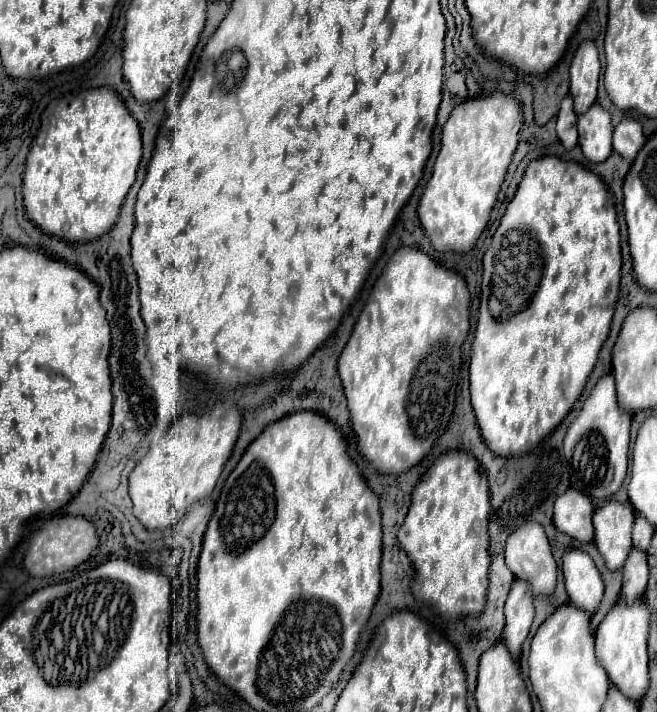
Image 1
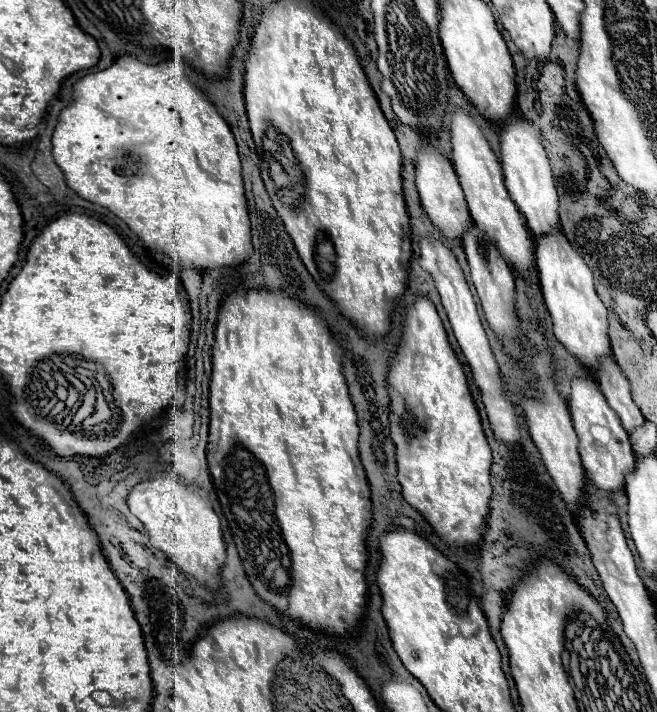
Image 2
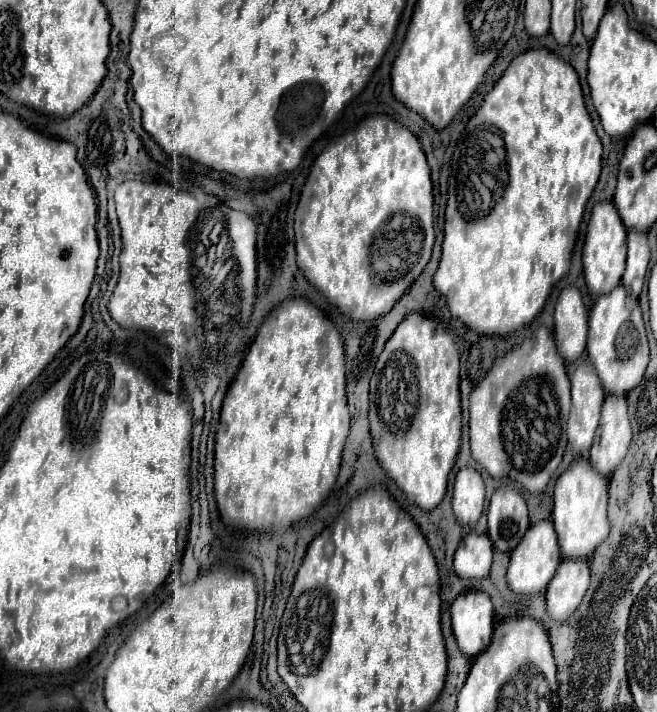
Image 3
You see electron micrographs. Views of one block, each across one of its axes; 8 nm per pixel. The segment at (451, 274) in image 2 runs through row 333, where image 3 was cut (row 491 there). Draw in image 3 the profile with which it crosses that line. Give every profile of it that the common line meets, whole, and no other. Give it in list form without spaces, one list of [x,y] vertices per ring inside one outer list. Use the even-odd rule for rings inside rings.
[[[462,468],[454,480],[452,508],[460,524],[474,526],[484,510],[484,482],[474,468]]]

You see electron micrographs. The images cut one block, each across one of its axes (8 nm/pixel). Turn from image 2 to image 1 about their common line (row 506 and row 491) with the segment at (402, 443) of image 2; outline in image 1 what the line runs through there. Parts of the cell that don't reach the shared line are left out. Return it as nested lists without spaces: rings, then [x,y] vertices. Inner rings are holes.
[[[446,452],[440,456],[412,492],[412,504],[408,516],[398,530],[398,544],[408,554],[414,566],[414,578],[410,582],[414,596],[420,602],[432,604],[438,612],[450,620],[466,618],[468,614],[480,614],[486,606],[488,592],[488,512],[490,512],[490,492],[486,474],[482,472],[478,460],[466,452]]]

